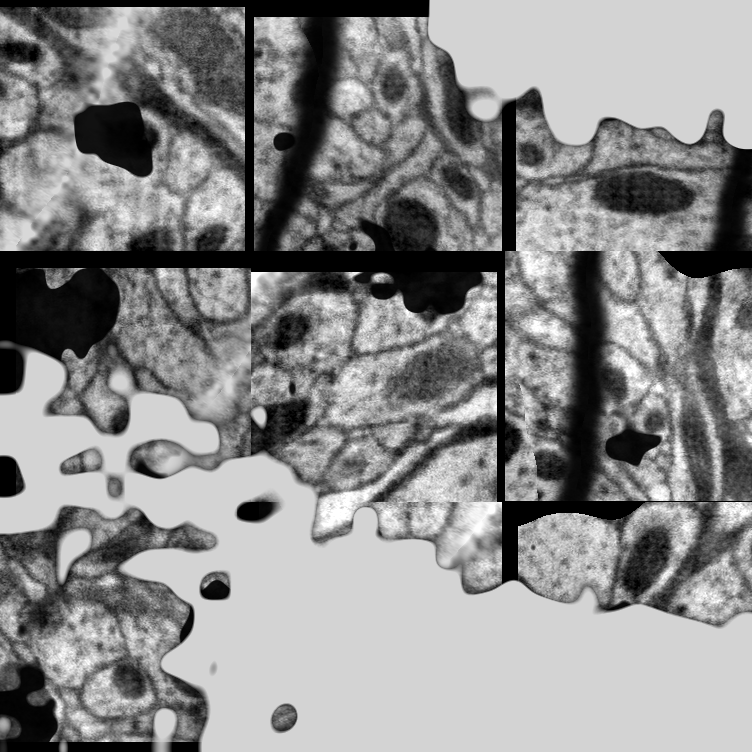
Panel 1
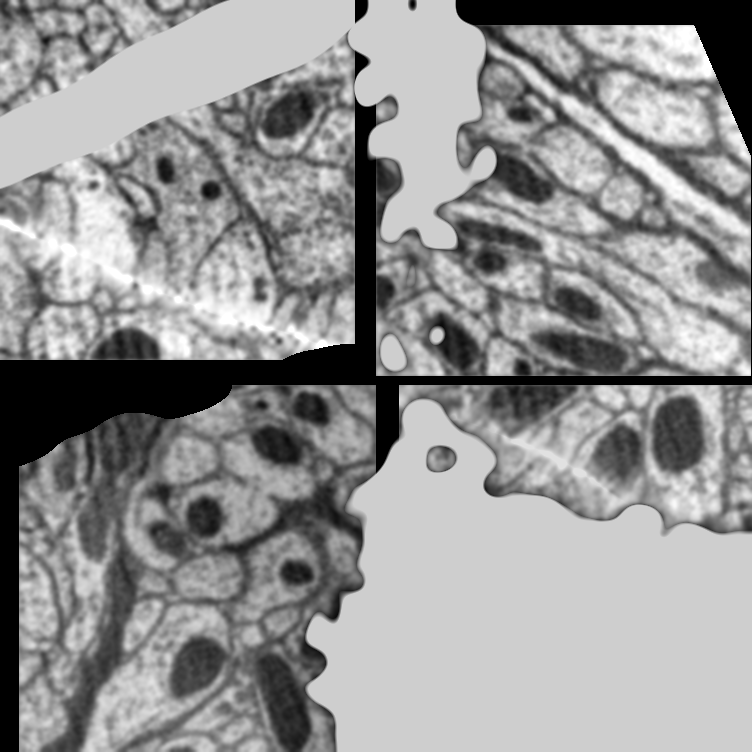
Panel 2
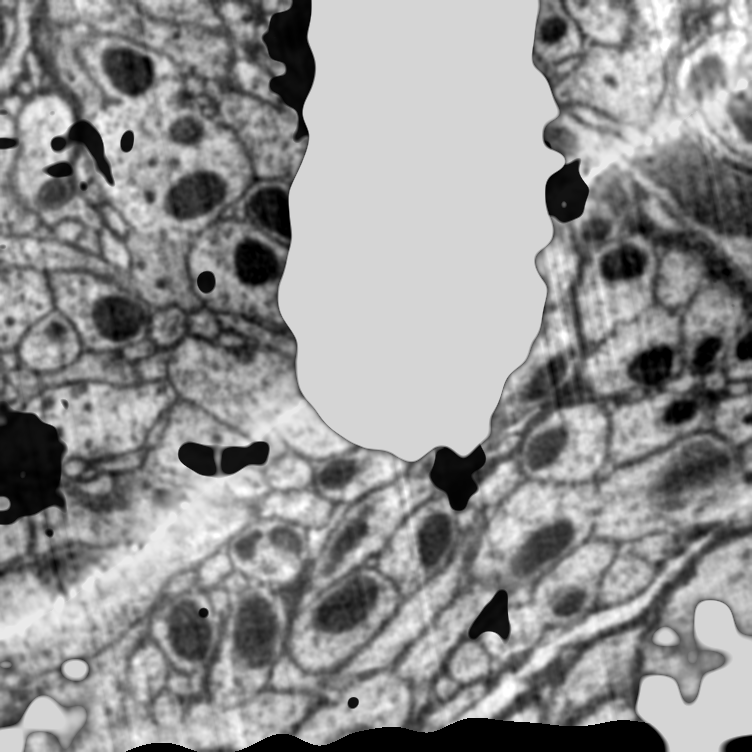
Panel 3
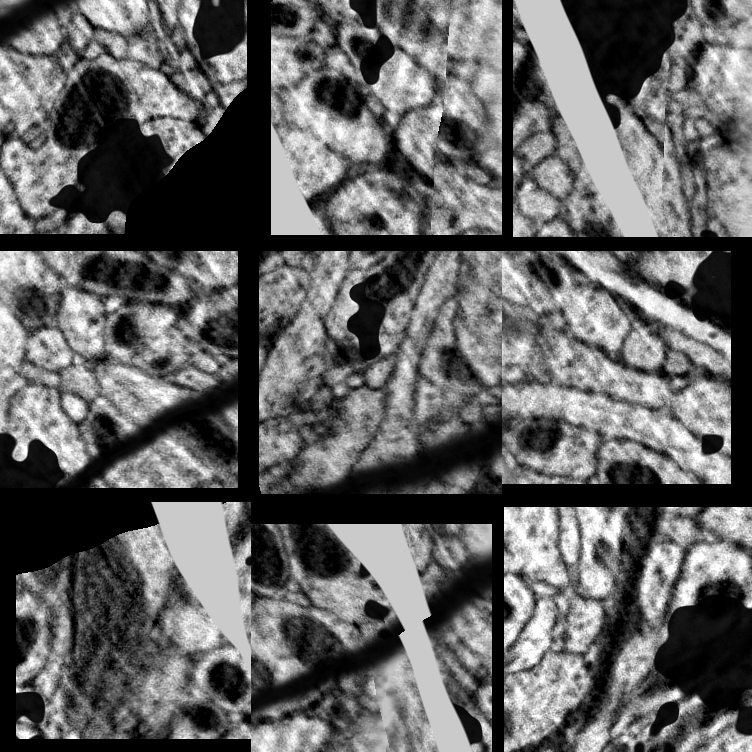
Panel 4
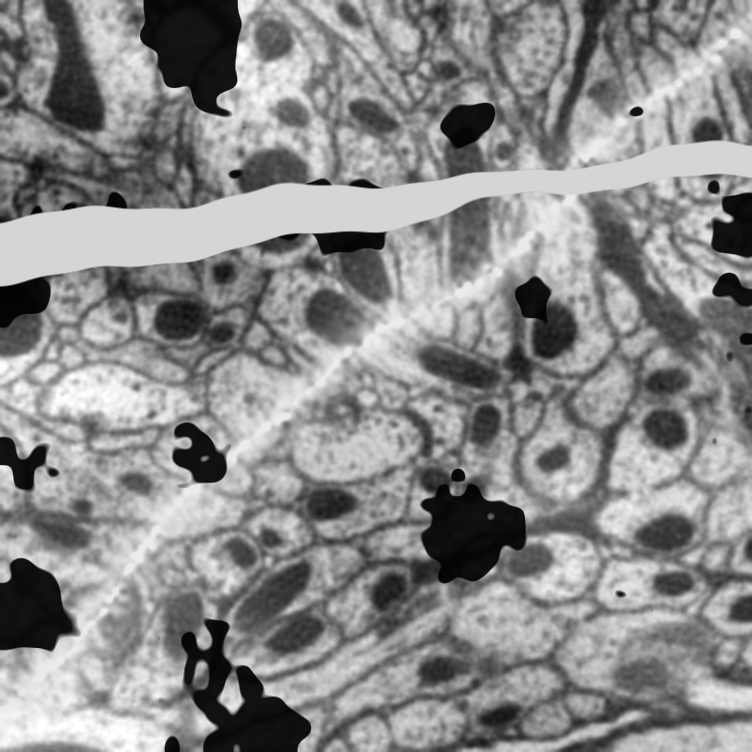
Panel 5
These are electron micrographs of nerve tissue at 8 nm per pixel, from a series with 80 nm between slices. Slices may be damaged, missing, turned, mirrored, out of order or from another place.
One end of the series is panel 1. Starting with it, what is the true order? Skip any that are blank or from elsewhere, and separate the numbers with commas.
1, 3, 4, 5, 2

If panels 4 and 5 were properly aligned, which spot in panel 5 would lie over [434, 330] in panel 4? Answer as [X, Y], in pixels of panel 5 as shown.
[404, 131]

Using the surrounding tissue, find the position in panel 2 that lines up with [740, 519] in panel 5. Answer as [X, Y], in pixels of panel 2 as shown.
[231, 410]

